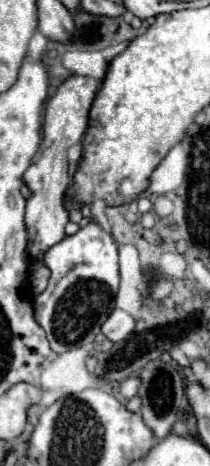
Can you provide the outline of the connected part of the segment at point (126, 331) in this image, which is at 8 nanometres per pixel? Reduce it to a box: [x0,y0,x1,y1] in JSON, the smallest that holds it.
[101,309,135,343]

